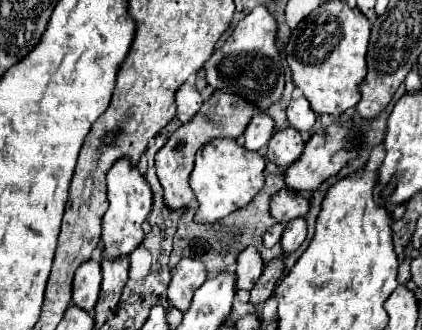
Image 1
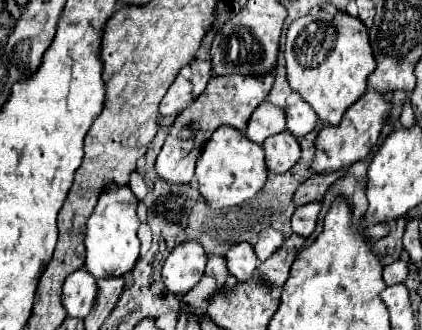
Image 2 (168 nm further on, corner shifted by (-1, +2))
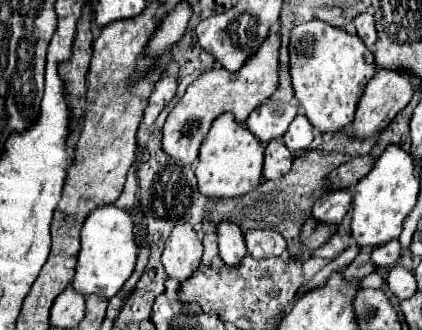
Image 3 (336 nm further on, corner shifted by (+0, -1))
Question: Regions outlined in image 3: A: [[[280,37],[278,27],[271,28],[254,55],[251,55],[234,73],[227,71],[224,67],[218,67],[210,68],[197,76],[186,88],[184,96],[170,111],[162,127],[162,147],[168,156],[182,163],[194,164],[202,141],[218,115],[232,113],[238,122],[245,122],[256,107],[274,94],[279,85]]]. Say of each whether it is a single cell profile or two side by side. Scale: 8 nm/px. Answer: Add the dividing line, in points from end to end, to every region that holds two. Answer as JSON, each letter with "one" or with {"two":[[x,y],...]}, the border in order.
{"A":"one"}

